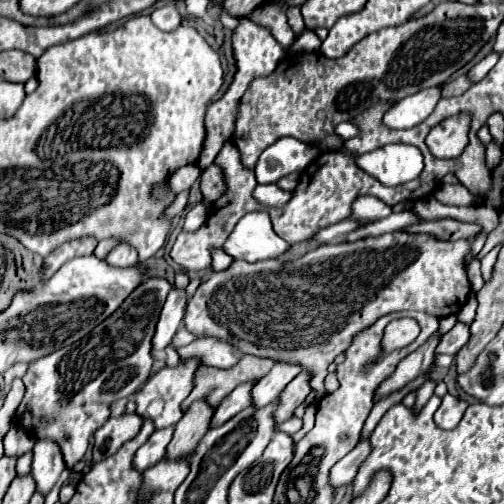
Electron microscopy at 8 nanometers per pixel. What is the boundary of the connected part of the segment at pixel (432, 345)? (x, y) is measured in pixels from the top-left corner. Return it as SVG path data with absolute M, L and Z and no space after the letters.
M432 335L422 347L418 347L414 353L410 353L408 357L404 357L404 361L398 363L396 371L392 373L392 377L388 377L386 381L382 381L382 385L376 389L374 403L378 403L380 399L392 395L394 391L404 389L416 377L428 373L428 367L432 367L432 363L434 363L432 355L434 355L434 349L436 349L438 341L440 341L440 337Z

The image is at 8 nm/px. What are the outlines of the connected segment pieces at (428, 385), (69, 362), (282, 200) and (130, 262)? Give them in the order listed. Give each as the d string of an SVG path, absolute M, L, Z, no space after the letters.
M426 379L424 381L424 385L418 389L418 397L416 397L416 409L420 409L432 395L434 395L434 387L436 387L436 381L432 381L432 379Z
M146 277L132 291L132 295L108 319L104 319L90 335L82 337L80 341L76 341L68 347L54 351L48 357L34 361L28 367L26 375L22 377L28 391L16 411L16 423L18 423L18 427L30 431L36 439L48 439L48 441L56 441L60 445L66 469L70 471L68 485L78 485L82 473L74 471L74 465L84 457L90 437L96 433L96 429L100 429L110 419L110 405L118 399L134 395L136 389L140 389L140 385L144 385L144 381L148 379L150 369L152 369L150 339L154 335L162 305L164 305L170 289L172 289L172 285L164 277Z
M258 185L254 191L254 197L268 207L280 207L286 205L292 199L292 191L284 191L278 185Z
M118 245L110 251L110 255L106 257L106 261L114 267L134 267L138 263L136 257L136 249L132 249L132 245Z

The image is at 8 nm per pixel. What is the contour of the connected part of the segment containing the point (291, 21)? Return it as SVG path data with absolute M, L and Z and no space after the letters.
M299 6L289 7L286 11L288 24L296 34L300 34L305 29L304 20Z

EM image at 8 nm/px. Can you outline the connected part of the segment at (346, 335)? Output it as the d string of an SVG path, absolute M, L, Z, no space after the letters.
M394 231L354 243L342 241L336 245L320 245L290 263L280 263L276 259L256 263L234 261L226 271L212 273L200 283L194 297L188 301L184 323L196 337L218 337L242 353L274 361L296 361L296 365L308 371L310 387L316 391L316 399L320 399L326 395L324 377L328 365L336 355L348 349L352 335L366 329L382 315L404 309L424 311L434 317L458 313L472 289L466 261L470 253L468 239L440 241L428 233Z

